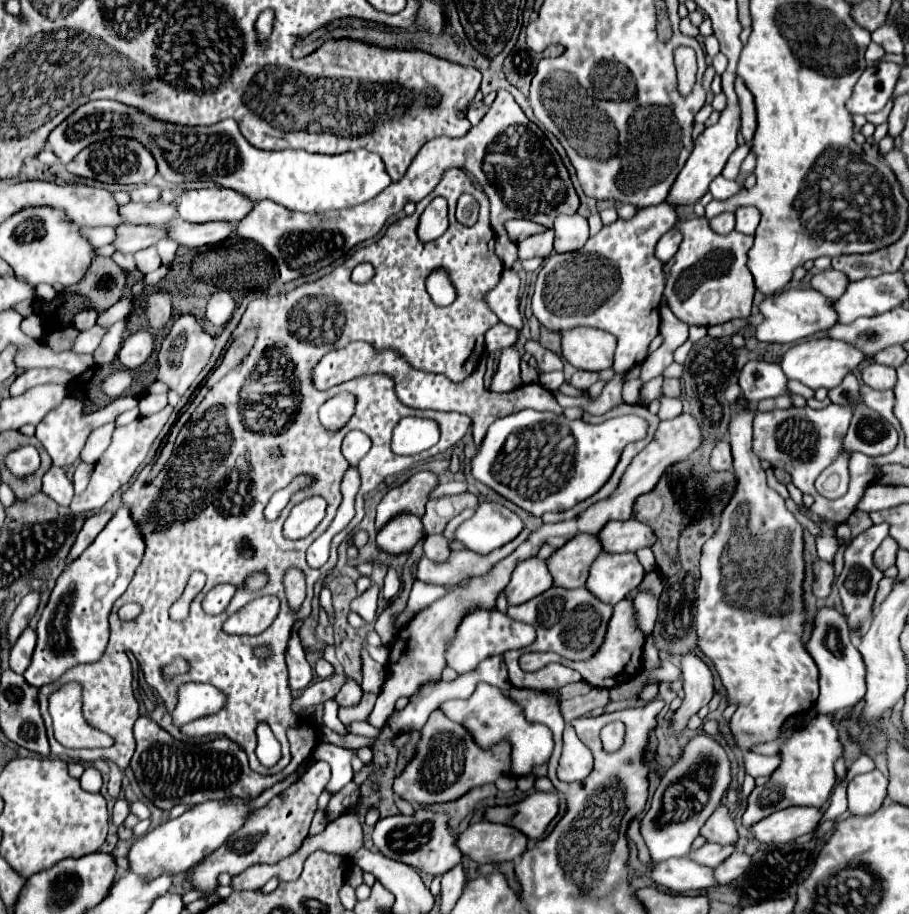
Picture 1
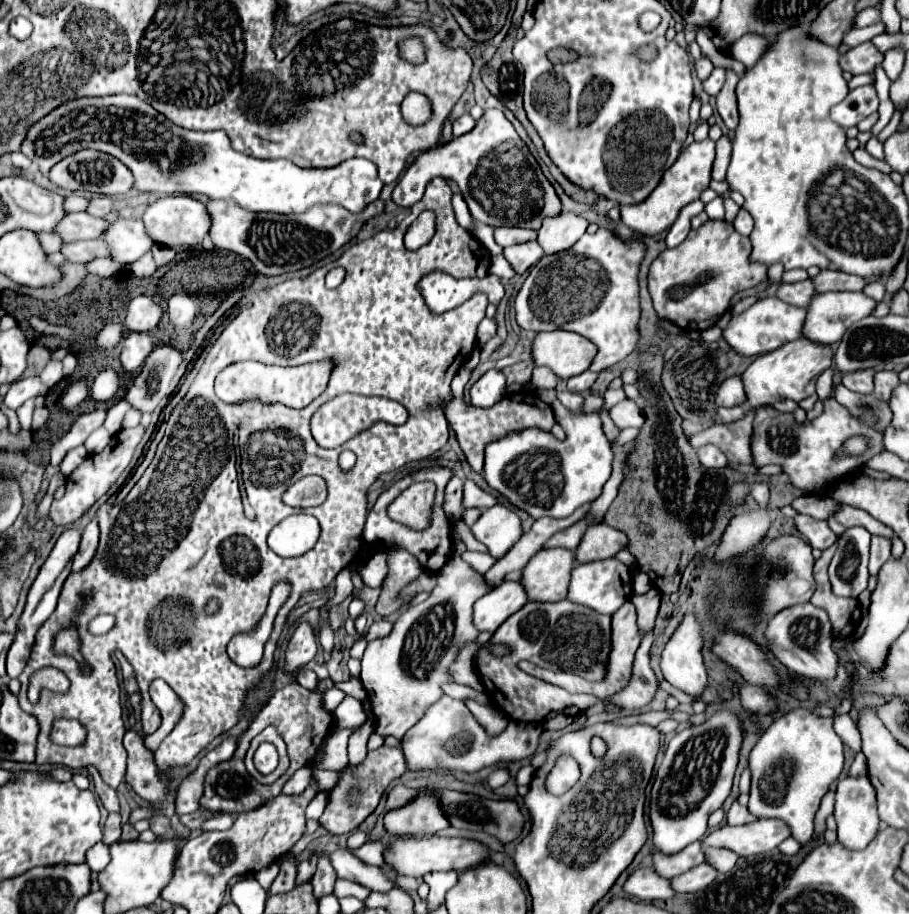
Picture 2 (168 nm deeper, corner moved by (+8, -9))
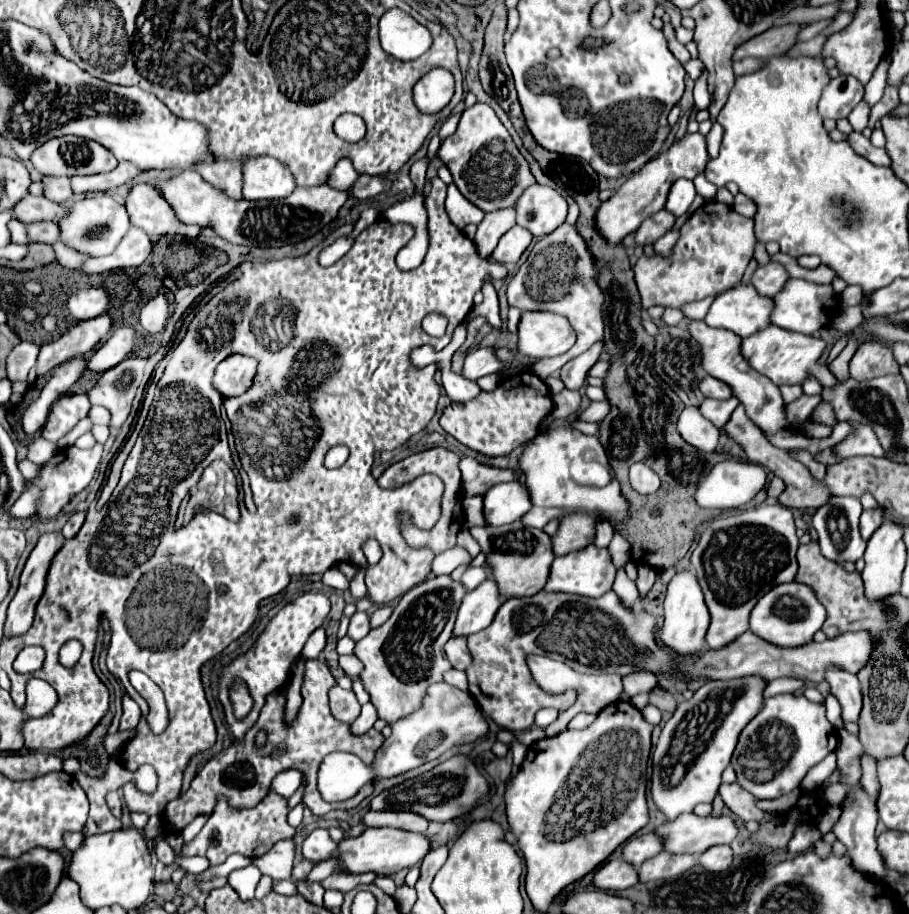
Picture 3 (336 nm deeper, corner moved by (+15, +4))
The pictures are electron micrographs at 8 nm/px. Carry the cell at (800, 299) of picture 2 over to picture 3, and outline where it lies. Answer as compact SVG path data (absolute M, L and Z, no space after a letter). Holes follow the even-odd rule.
M766 263L766 265L758 265L750 283L752 287L764 295L764 297L774 297L788 281L788 273L780 263Z

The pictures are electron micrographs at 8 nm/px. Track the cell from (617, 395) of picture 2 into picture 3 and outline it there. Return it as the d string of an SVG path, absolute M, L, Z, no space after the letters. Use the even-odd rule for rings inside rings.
M564 421L550 433L538 433L524 449L518 467L528 479L528 491L532 505L536 507L556 507L564 513L584 511L588 515L606 513L614 529L614 537L608 545L608 551L616 567L622 567L630 557L630 545L620 535L618 527L628 521L628 501L622 497L620 483L616 481L604 447L596 435L582 435L570 429L570 423Z

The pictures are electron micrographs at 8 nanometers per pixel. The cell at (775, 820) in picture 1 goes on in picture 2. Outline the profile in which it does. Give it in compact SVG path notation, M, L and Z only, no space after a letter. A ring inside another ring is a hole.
M757 820L743 826L721 826L711 830L701 846L731 848L737 856L753 856L777 848L791 836L789 826L783 820Z

